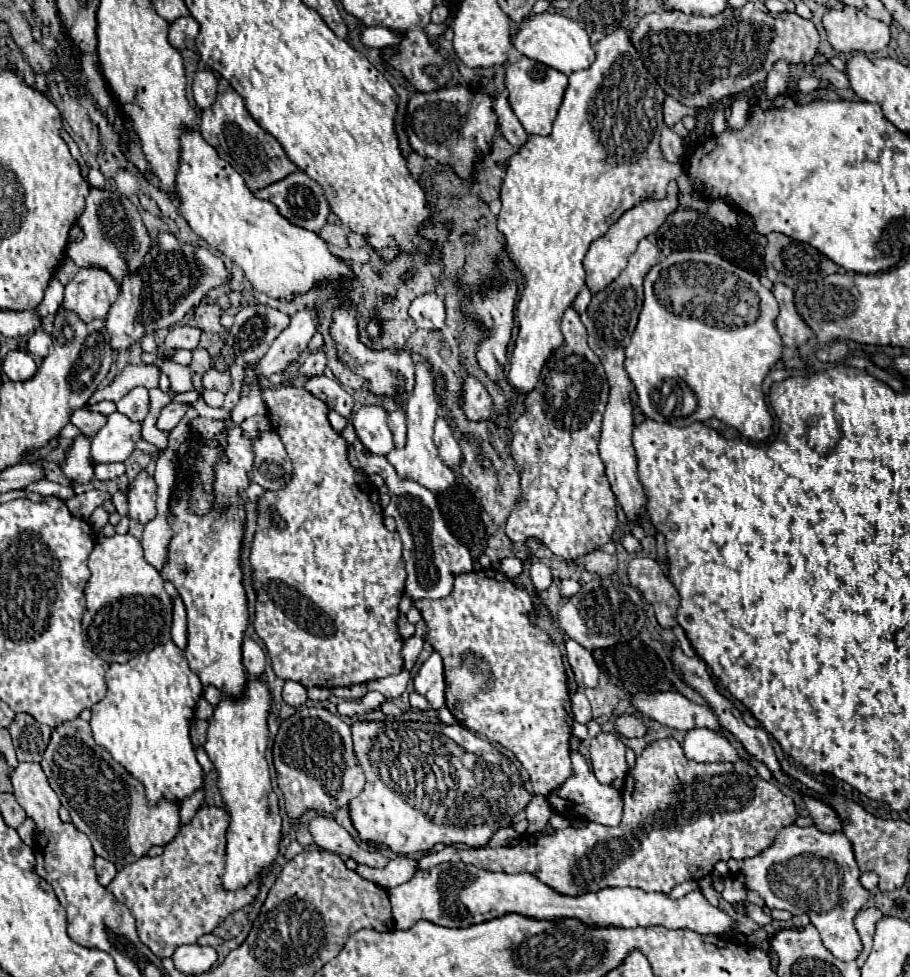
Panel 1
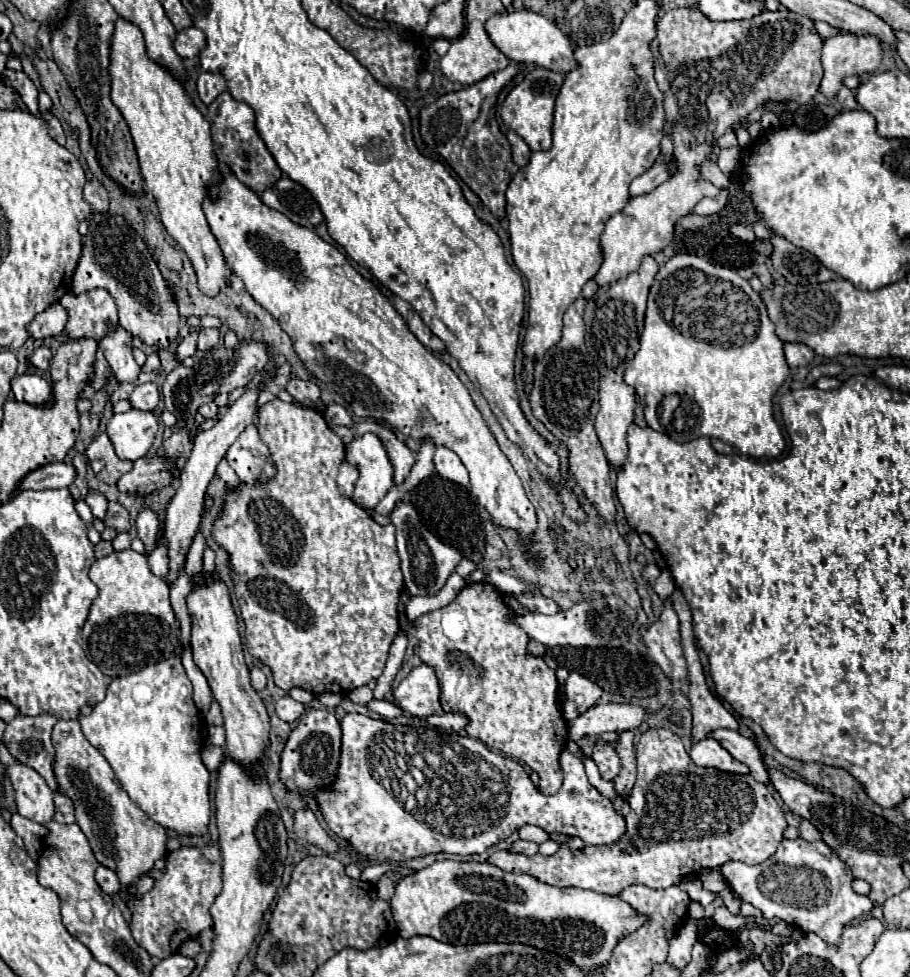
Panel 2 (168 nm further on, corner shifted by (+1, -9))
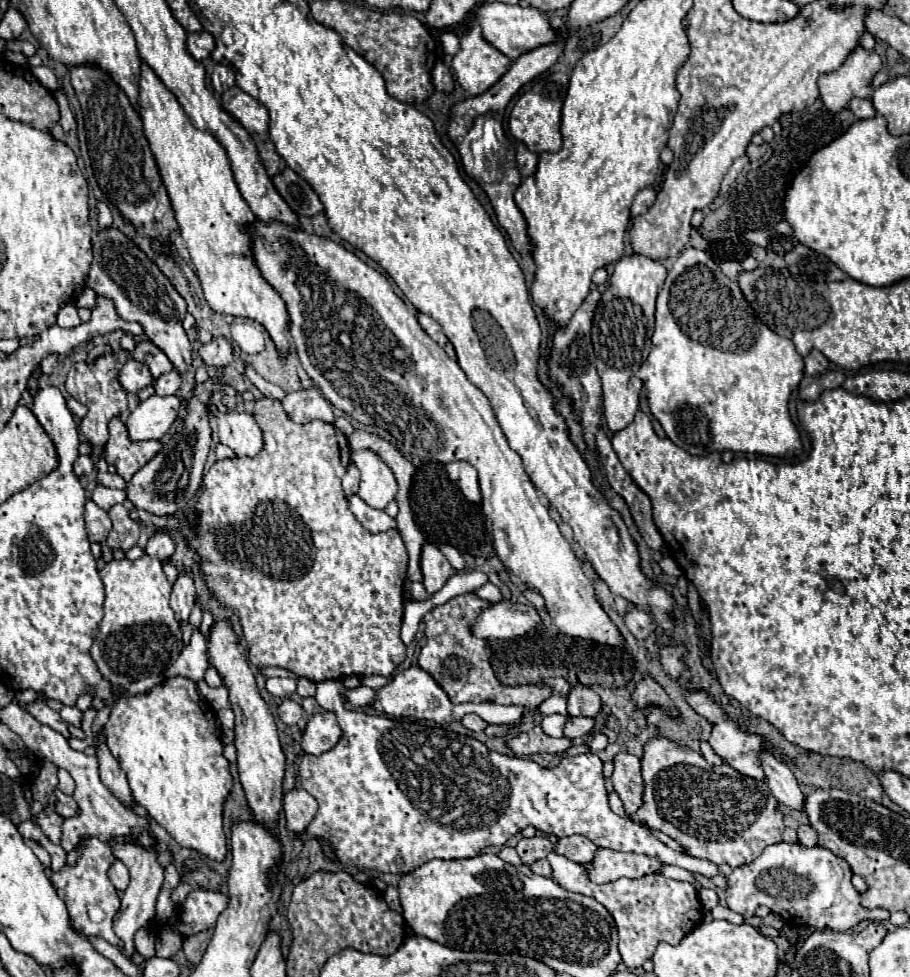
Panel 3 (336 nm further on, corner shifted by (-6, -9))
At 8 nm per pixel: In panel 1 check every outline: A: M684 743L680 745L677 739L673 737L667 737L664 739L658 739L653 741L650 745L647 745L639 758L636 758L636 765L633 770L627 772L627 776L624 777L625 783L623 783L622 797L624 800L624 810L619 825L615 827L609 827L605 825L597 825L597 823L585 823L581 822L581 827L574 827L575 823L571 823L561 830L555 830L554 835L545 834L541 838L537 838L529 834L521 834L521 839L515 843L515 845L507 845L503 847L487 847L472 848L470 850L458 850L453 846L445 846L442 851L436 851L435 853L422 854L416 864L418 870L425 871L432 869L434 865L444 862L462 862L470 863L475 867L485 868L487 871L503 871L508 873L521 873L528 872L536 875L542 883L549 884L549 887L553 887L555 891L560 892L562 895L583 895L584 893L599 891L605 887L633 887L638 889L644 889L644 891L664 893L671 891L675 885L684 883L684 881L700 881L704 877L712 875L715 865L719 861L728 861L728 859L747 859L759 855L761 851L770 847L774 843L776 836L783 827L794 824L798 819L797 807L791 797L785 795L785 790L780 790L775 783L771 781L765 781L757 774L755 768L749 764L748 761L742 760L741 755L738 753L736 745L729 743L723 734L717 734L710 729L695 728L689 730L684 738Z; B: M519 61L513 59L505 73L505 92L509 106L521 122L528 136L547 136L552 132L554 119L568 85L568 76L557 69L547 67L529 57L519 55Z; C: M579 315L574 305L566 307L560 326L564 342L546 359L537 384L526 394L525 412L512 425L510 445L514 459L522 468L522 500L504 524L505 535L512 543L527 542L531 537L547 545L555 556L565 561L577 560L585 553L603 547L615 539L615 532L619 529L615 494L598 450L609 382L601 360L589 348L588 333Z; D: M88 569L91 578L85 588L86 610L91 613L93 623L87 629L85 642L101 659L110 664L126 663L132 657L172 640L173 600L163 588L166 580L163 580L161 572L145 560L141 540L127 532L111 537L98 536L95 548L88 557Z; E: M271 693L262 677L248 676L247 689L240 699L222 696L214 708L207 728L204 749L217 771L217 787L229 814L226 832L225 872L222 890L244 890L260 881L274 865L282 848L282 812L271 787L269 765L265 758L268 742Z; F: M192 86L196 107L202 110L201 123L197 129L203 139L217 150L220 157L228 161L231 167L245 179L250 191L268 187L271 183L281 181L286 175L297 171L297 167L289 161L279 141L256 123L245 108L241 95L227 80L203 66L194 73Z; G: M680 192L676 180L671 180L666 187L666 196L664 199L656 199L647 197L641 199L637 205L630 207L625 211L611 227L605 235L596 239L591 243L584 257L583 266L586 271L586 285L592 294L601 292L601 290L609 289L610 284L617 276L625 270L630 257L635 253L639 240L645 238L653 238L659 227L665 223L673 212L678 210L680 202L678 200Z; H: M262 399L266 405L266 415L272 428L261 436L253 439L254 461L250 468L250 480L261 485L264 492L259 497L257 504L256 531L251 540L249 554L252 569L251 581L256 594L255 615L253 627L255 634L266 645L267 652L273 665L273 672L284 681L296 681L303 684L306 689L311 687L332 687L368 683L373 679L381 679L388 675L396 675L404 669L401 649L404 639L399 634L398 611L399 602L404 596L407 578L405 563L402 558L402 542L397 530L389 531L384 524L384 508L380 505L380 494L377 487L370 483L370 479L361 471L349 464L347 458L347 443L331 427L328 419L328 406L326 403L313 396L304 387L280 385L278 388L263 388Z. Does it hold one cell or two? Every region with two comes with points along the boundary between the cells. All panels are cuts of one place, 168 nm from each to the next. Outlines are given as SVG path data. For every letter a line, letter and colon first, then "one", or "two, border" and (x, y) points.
A: two, border (682, 745), (683, 752), (694, 761), (734, 762), (739, 759), (741, 760)
B: one
C: one
D: one
E: one
F: two, border (219, 77), (217, 79), (215, 99), (202, 110)
G: one
H: two, border (273, 427), (284, 446), (292, 472), (288, 481), (278, 490), (264, 490)

